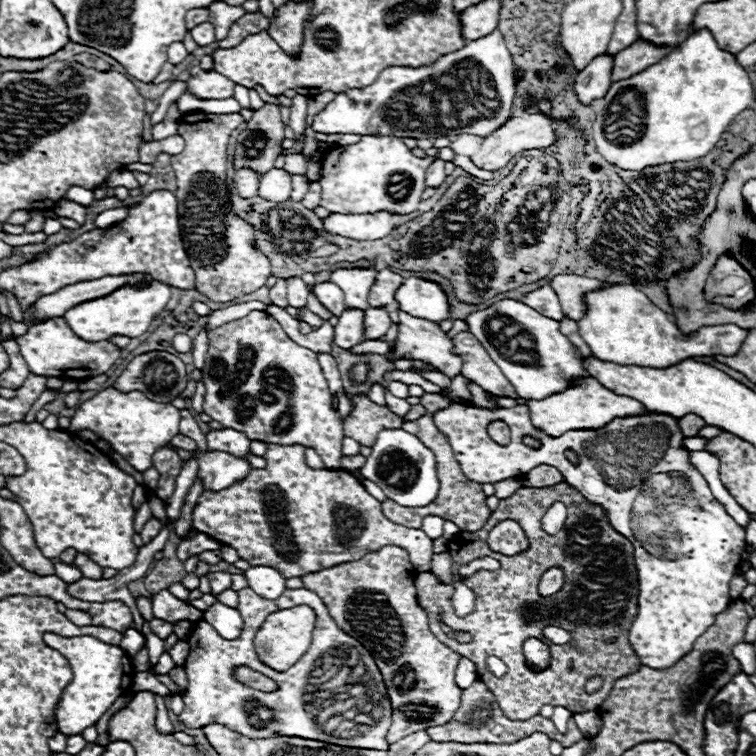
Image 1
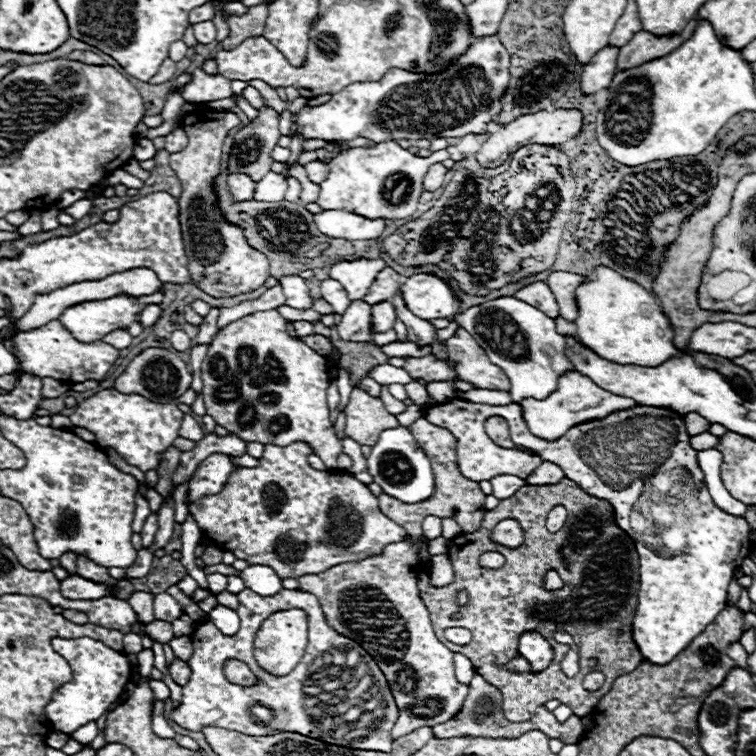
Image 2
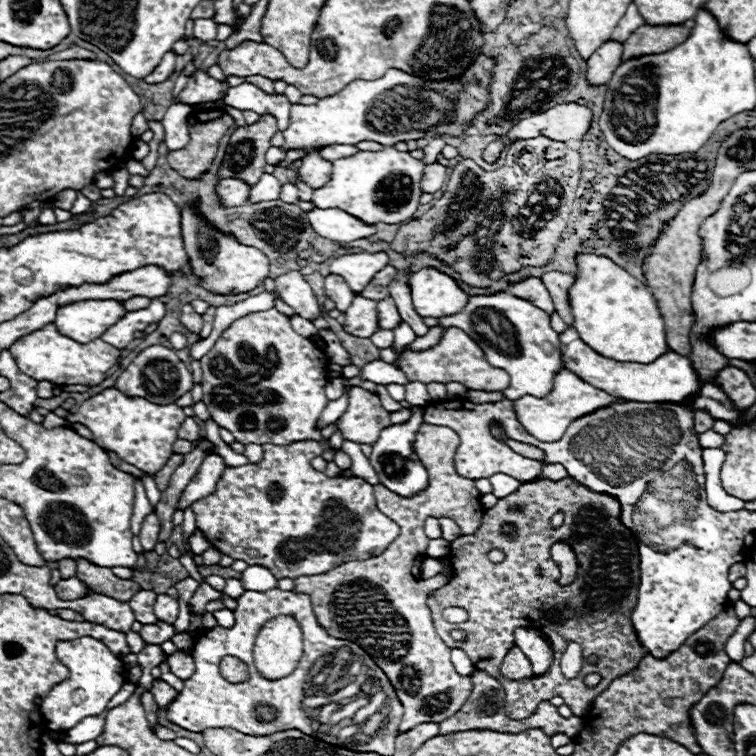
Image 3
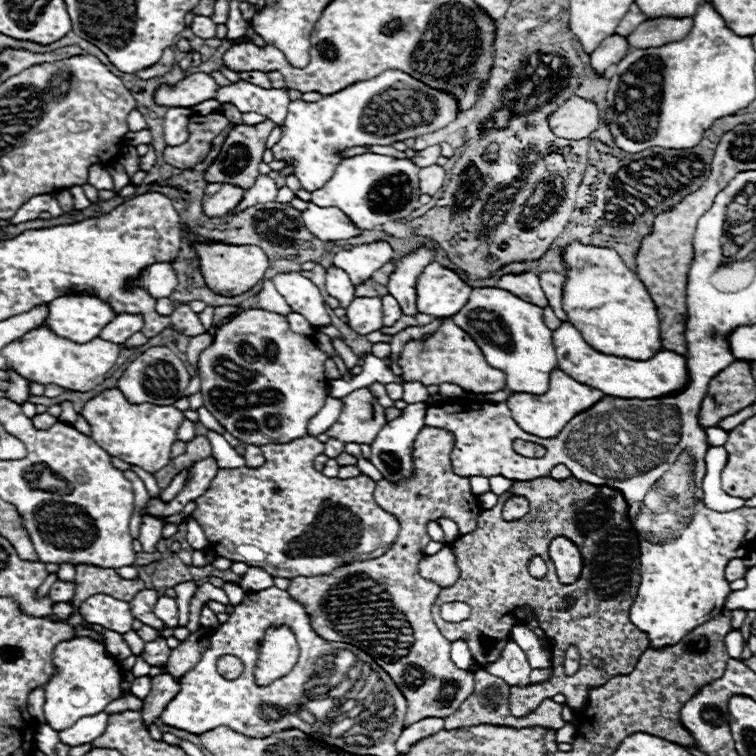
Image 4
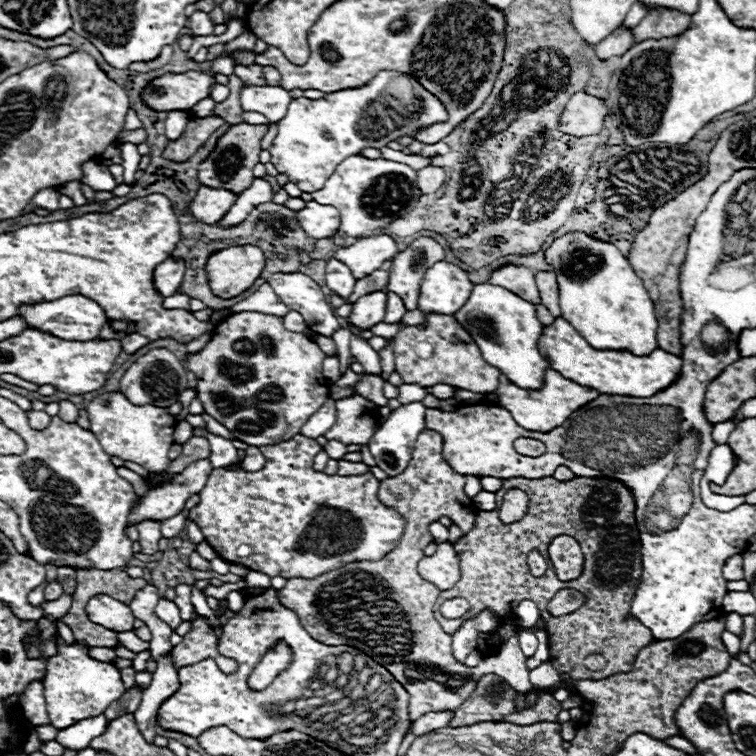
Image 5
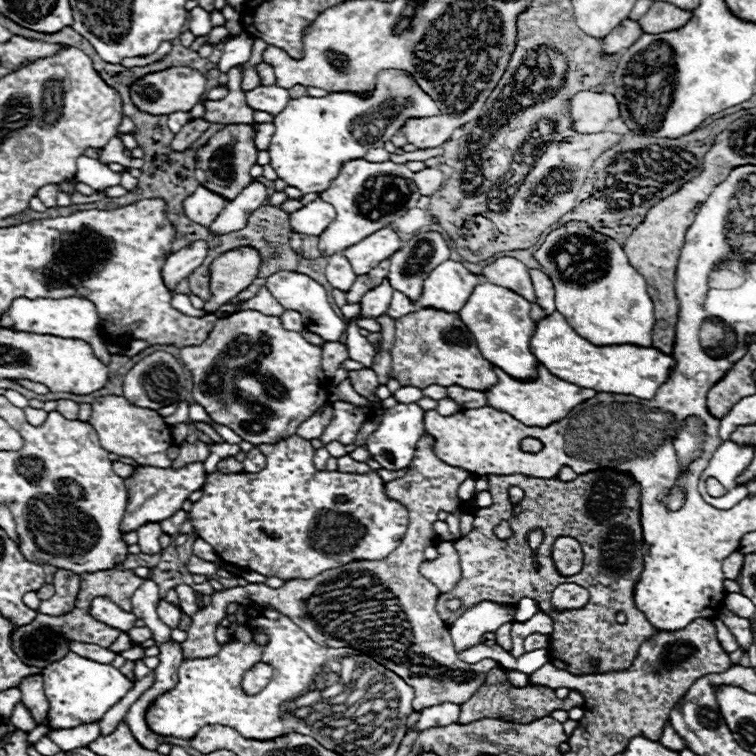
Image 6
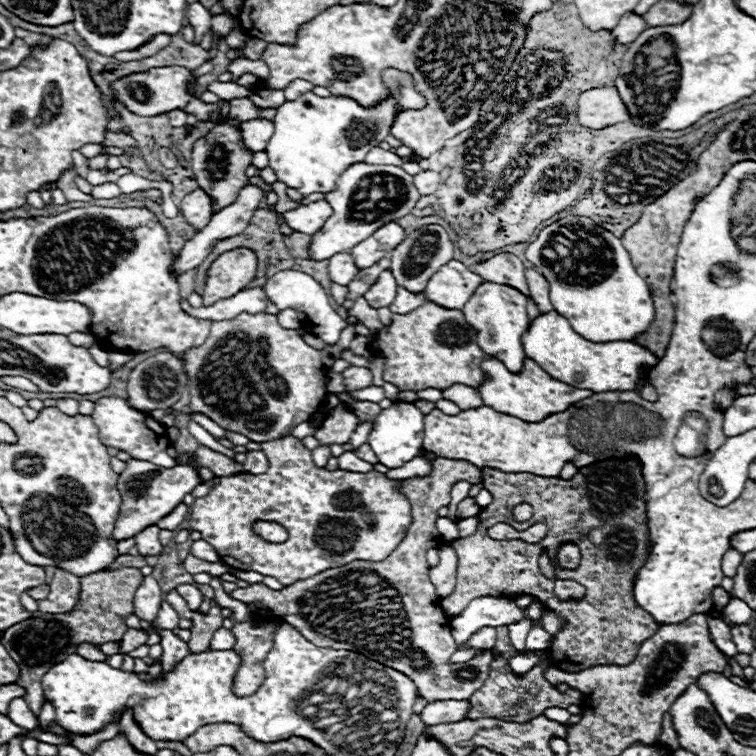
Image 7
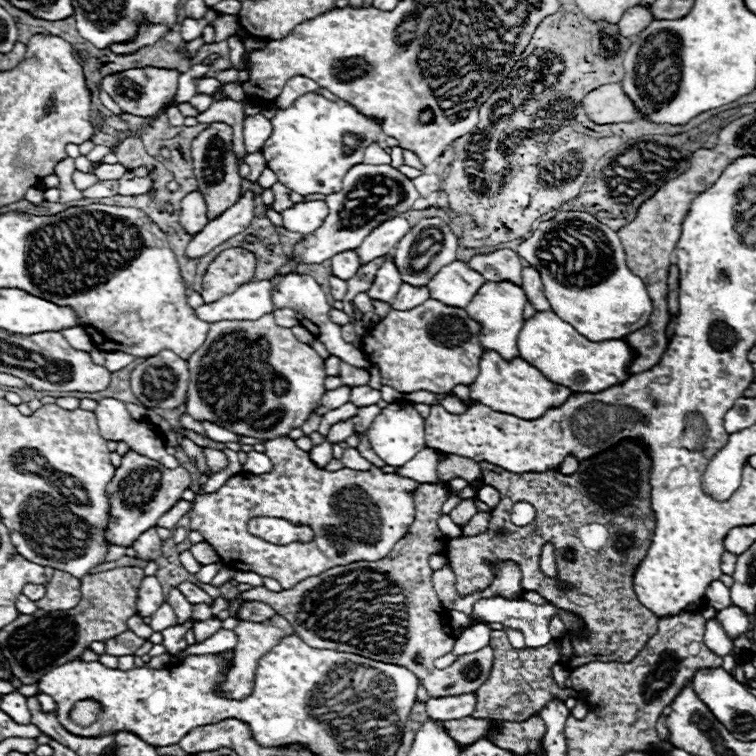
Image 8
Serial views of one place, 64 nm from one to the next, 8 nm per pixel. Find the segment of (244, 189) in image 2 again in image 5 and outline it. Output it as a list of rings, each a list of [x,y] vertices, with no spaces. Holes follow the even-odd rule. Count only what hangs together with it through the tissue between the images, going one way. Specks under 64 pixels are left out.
[[[200,186],[196,198],[190,204],[192,214],[198,220],[204,220],[208,224],[214,224],[222,220],[222,216],[228,212],[228,208],[234,204],[238,194],[224,190],[224,188],[210,188],[210,186]]]

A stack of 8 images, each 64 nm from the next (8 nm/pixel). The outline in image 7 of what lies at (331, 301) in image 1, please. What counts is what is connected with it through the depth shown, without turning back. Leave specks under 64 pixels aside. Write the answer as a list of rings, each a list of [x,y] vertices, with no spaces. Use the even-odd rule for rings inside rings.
[[[342,252],[342,254],[336,254],[330,258],[330,266],[328,266],[328,276],[332,282],[336,284],[350,284],[354,280],[354,276],[358,274],[356,266],[354,266],[354,260],[352,256],[348,256],[348,252]]]

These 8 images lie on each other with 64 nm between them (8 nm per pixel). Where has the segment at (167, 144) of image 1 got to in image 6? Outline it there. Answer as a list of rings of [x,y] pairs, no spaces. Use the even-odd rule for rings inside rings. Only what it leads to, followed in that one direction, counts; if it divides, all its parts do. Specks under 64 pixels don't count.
[[[172,112],[168,114],[168,128],[172,134],[178,134],[180,128],[190,120],[190,114],[188,112]]]

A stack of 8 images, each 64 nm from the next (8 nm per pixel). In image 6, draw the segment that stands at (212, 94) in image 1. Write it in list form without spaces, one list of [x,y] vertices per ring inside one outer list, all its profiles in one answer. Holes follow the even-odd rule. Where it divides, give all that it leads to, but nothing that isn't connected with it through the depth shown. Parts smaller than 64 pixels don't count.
[[[168,68],[164,72],[148,74],[132,86],[132,100],[142,112],[170,114],[170,112],[188,112],[192,106],[206,94],[206,78],[202,72],[192,68]]]

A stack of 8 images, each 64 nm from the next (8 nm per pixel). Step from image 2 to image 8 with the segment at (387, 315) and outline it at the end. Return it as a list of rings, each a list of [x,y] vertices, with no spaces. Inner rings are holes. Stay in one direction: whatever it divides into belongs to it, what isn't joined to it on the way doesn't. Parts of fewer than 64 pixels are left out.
[[[402,284],[396,298],[390,302],[390,306],[394,310],[408,310],[408,308],[416,308],[420,306],[422,302],[426,302],[430,296],[428,296],[428,288],[412,288],[410,284]]]

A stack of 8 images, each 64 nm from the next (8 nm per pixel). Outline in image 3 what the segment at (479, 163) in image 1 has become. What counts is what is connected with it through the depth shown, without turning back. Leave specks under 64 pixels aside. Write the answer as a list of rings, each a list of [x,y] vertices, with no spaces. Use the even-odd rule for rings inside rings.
[[[558,104],[542,114],[534,114],[530,118],[524,118],[524,120],[518,120],[518,124],[514,124],[504,136],[498,136],[494,142],[490,142],[482,154],[482,158],[488,162],[488,164],[494,164],[502,150],[512,146],[516,140],[528,140],[528,138],[536,138],[536,136],[546,136],[550,140],[556,140],[556,142],[568,142],[568,140],[580,140],[586,132],[588,132],[588,126],[590,126],[590,120],[592,120],[592,112],[586,108],[586,106],[580,106],[580,104]]]

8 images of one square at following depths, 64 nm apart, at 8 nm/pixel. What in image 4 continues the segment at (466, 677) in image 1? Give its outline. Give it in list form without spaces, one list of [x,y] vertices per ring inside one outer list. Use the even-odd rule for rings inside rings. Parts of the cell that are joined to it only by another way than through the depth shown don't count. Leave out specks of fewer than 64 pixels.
[[[456,640],[452,644],[452,662],[460,668],[460,670],[470,670],[472,668],[472,656],[468,652],[468,646],[464,640]]]

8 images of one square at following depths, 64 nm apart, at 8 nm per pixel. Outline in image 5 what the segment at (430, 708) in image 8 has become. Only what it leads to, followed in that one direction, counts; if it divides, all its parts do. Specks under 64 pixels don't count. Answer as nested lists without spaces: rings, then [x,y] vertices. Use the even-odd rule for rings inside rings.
[[[428,712],[424,714],[420,720],[416,720],[410,728],[410,732],[414,736],[424,736],[424,732],[432,732],[438,728],[446,728],[448,720],[452,718],[454,712]]]

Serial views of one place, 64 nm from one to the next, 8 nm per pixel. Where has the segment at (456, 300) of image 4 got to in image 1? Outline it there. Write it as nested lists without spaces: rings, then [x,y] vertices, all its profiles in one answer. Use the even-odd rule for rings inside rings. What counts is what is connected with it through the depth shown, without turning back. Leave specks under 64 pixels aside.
[[[406,278],[394,294],[398,308],[410,316],[442,322],[450,316],[448,300],[436,282],[422,278]]]

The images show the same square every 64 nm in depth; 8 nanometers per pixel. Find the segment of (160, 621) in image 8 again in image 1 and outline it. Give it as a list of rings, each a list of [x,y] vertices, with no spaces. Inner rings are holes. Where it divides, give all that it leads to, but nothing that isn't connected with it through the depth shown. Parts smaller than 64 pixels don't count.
[[[160,590],[158,594],[152,596],[152,612],[154,612],[154,618],[168,620],[172,624],[180,620],[196,622],[196,620],[202,620],[204,616],[204,612],[196,610],[184,600],[178,600],[170,590]]]

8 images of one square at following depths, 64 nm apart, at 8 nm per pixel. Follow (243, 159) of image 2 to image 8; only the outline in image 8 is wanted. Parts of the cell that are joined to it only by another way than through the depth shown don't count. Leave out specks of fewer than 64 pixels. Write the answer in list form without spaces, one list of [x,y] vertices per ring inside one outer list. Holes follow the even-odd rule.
[[[222,122],[210,124],[204,132],[200,132],[194,138],[192,160],[194,160],[194,176],[198,180],[198,190],[202,192],[208,204],[208,218],[212,220],[240,198],[240,186],[244,180],[238,172],[240,158],[232,150],[232,128]]]

